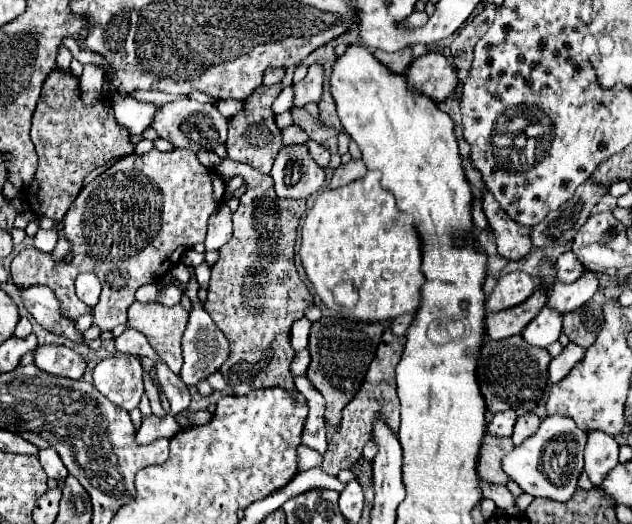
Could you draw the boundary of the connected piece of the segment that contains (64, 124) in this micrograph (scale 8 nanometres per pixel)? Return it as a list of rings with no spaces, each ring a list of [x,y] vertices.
[[[58,67],[46,79],[42,87],[40,101],[34,111],[30,137],[36,145],[40,157],[38,169],[34,175],[34,185],[26,189],[26,199],[36,215],[62,221],[66,209],[76,199],[84,177],[110,161],[126,157],[134,151],[134,145],[128,141],[128,131],[118,125],[110,105],[82,105],[78,79],[70,73],[62,73]]]

